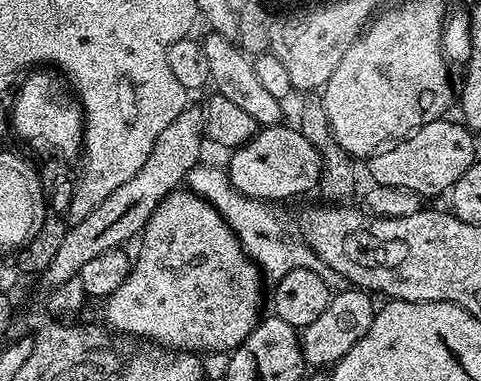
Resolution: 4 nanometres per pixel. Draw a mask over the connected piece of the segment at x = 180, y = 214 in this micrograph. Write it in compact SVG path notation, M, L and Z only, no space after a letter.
M189 189L171 191L154 209L148 224L139 236L139 243L140 252L134 255L134 262L131 264L126 281L122 281L122 285L118 285L118 289L114 289L114 293L109 295L102 303L105 319L103 319L103 322L111 330L122 335L131 335L133 339L147 341L152 345L159 345L164 349L171 349L176 353L230 353L235 347L242 345L242 341L246 341L246 337L250 337L250 333L262 318L260 306L263 303L265 306L266 303L265 280L262 278L260 268L249 259L248 252L240 244L239 237L235 235L231 225L223 219L222 213L218 211L215 205L208 203L207 200Z

